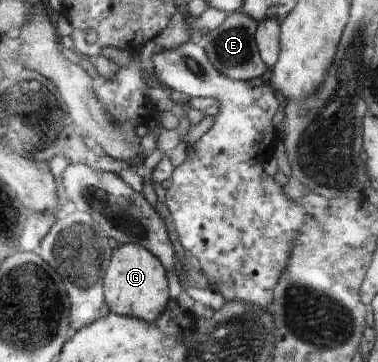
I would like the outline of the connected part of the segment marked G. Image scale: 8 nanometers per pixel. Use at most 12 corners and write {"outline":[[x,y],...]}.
{"outline":[[133,243],[104,276],[110,312],[146,321],[171,302],[164,264]]}

